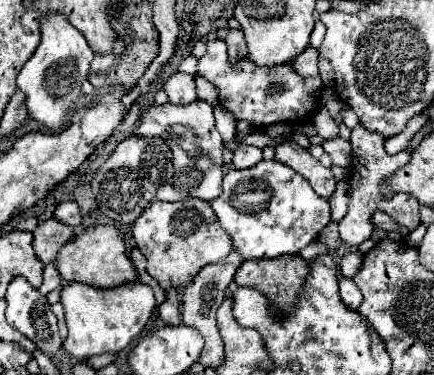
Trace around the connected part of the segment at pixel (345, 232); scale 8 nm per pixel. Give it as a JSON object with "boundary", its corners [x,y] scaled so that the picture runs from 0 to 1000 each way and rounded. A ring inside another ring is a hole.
{"boundary":[[[823,331],[813,347],[809,347],[809,395],[813,395],[813,416],[809,416],[809,437],[804,448],[818,453],[809,459],[804,469],[804,501],[809,501],[809,528],[804,528],[804,560],[800,560],[800,576],[781,592],[781,619],[786,619],[786,635],[795,651],[804,656],[823,656],[841,640],[855,635],[859,624],[859,592],[855,592],[855,576],[869,565],[869,560],[887,560],[906,587],[919,587],[924,597],[933,592],[933,539],[924,533],[924,517],[915,517],[910,528],[896,528],[896,533],[882,533],[873,528],[873,485],[892,469],[906,464],[906,453],[933,443],[942,432],[942,416],[947,405],[919,405],[910,416],[896,416],[887,405],[885,379],[887,371],[878,368],[873,357],[850,357],[846,341],[836,341],[832,331]],[[915,549],[915,560],[910,560]]]}

